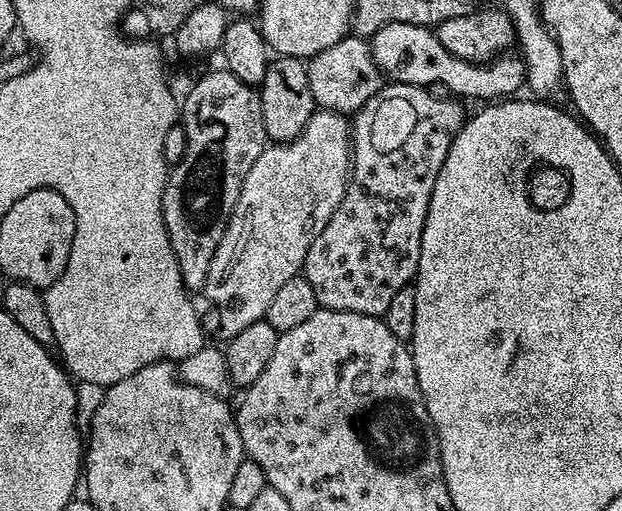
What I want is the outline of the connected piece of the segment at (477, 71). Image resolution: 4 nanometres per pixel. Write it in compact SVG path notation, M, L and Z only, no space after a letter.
M390 23L370 36L369 42L373 61L388 80L399 85L426 88L435 85L431 83L440 83L444 92L463 101L502 101L514 96L518 92L515 90L519 86L522 88L527 78L526 65L518 54L504 53L488 64L470 63L461 57L453 57L453 53L441 45L438 34L430 27Z

